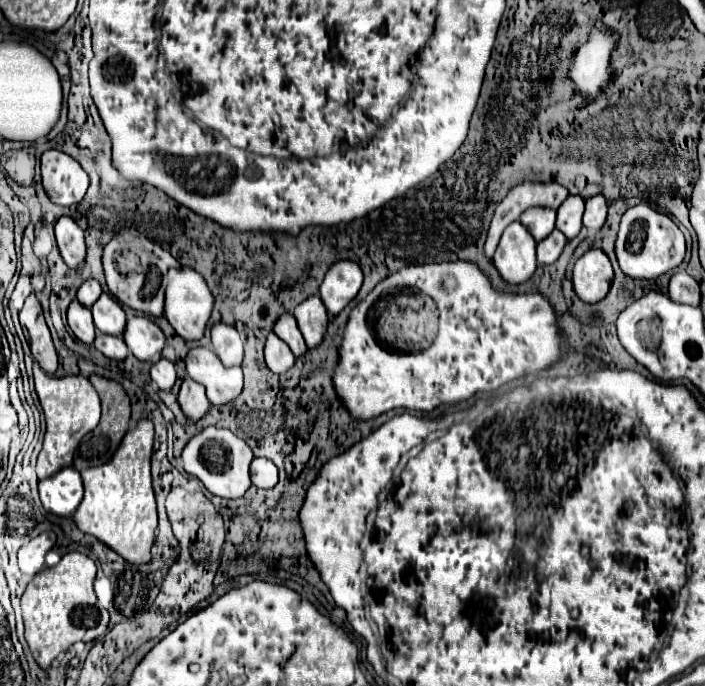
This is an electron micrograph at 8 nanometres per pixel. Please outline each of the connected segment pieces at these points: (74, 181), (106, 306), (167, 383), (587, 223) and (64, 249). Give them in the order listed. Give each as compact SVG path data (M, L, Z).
M50 149L42 153L42 185L52 203L70 207L82 201L90 179L76 159L64 151Z
M102 293L100 299L90 307L94 315L94 325L106 335L122 335L126 327L126 313L122 305L108 293Z
M162 357L162 359L158 359L158 361L152 365L150 377L152 377L152 381L154 381L160 389L170 391L172 385L174 385L174 381L176 381L176 369L174 369L174 365L172 365L168 359Z
M594 195L586 199L586 211L584 211L584 227L598 231L606 221L608 201L602 195Z
M60 217L54 231L56 231L58 249L60 249L64 263L70 269L80 267L86 259L86 245L84 245L82 229L74 223L72 217Z

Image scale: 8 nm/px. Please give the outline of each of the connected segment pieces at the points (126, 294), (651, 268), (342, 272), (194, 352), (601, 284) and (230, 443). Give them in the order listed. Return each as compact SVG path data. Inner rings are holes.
M120 233L120 235L116 235L116 237L104 247L102 263L104 263L106 283L108 283L110 291L112 291L112 295L114 295L120 303L124 303L124 305L128 305L128 307L132 307L132 309L136 309L136 311L154 315L154 317L160 317L160 315L164 313L164 289L166 289L166 273L168 273L168 269L172 269L172 267L176 267L176 269L182 267L182 265L180 265L166 249L162 249L160 245L156 245L156 243L152 243L152 241L144 239L144 237L134 237L134 235L130 235L130 233ZM152 265L162 273L164 279L162 279L162 285L158 287L156 295L144 299L144 297L142 297L142 289L144 289L144 285L146 285L146 279L148 279L148 273L150 273L150 267L152 267Z
M644 203L630 207L622 215L616 239L616 259L624 275L632 279L658 279L660 275L676 269L684 261L684 253L686 253L684 233L676 227L676 223L668 215Z
M338 261L334 263L324 283L320 285L320 299L326 305L330 315L338 315L360 291L364 281L362 269L352 261Z
M194 347L184 359L186 373L206 387L206 395L212 405L220 407L234 401L242 393L242 369L226 369L214 351L206 347Z
M590 249L574 265L574 291L584 303L602 301L610 289L612 263L600 249Z
M206 427L202 433L192 437L182 451L184 471L188 475L198 477L212 495L222 499L240 499L250 489L252 459L254 459L254 453L244 439L236 437L230 429L216 429L216 427Z

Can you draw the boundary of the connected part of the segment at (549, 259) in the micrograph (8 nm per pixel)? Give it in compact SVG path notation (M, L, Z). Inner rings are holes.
M554 229L550 233L550 237L546 237L544 241L538 243L538 251L536 251L536 259L538 259L538 265L552 265L558 261L562 249L566 245L566 237Z

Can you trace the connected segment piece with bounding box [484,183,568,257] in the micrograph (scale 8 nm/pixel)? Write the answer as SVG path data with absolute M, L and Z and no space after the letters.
M520 183L516 185L494 211L494 217L488 229L488 237L484 243L484 255L486 257L494 255L502 231L510 223L518 221L518 217L526 209L530 207L558 209L566 197L568 197L568 189L558 183Z

